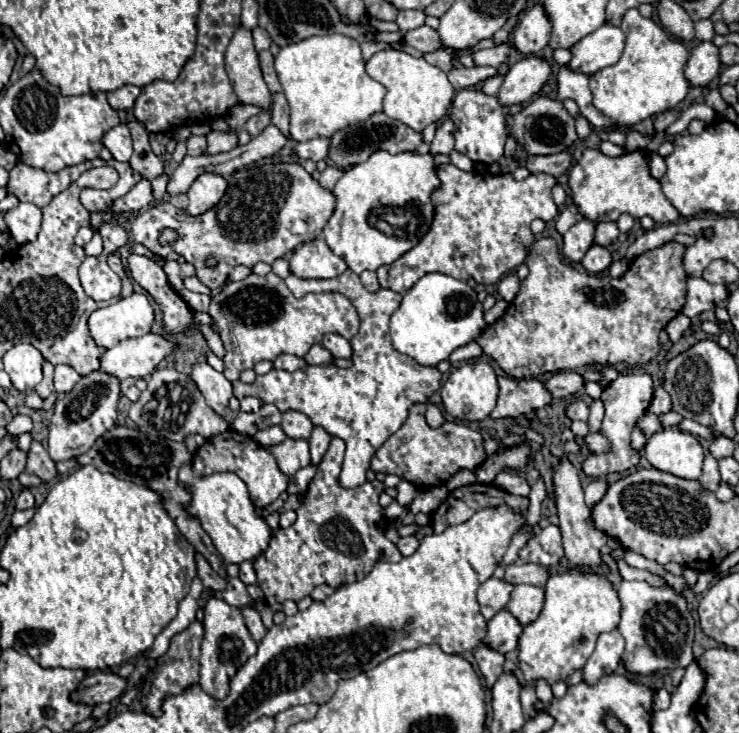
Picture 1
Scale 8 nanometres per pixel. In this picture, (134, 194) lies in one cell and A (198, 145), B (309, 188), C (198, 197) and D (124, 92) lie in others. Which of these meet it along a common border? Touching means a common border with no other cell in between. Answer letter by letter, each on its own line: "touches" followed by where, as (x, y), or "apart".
A: apart
B: touches (143, 209)
C: apart
D: apart

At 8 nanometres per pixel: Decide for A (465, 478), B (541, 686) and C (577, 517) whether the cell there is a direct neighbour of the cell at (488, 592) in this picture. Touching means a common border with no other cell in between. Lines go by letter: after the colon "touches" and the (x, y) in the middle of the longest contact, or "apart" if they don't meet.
A: apart
B: apart
C: apart

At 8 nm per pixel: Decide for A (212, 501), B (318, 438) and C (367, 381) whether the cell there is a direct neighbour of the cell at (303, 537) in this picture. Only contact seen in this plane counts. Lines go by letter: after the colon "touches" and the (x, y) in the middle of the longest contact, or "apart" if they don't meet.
A: touches (267, 547)
B: touches (325, 451)
C: touches (342, 464)

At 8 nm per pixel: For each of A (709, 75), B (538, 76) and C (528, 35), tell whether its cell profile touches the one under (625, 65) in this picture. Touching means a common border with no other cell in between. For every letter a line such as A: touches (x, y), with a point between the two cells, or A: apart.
A: touches (684, 69)
B: apart
C: apart

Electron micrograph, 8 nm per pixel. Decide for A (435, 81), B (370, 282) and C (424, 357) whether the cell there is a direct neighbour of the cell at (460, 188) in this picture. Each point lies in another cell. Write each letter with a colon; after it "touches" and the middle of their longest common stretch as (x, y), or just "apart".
A: apart
B: touches (377, 280)
C: touches (436, 272)

